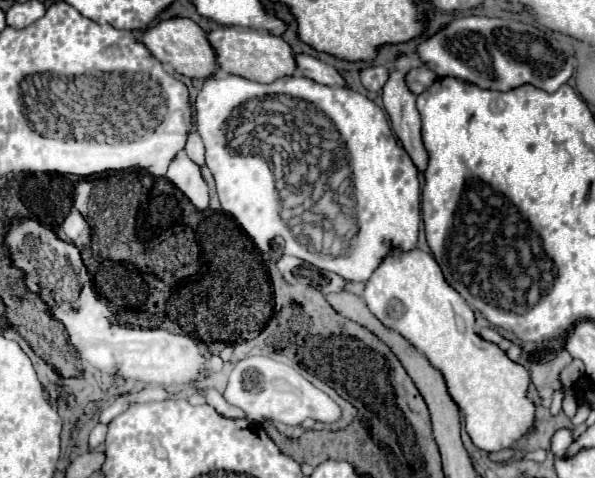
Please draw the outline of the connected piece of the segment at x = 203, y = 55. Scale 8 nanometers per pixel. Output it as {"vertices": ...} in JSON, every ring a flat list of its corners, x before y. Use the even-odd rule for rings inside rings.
{"vertices":[[172,17,168,21,158,21,152,27,134,31,134,39,142,43,156,61,168,63,176,73,186,75,190,79,206,79,210,77,214,69,214,49,210,49,210,43,206,41,206,33,192,21,184,17]]}

